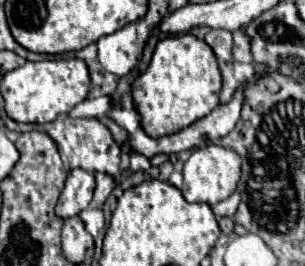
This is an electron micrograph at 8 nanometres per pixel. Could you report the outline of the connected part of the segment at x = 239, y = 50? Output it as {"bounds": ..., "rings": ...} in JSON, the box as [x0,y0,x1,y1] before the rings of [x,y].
{"bounds":[232,26,254,64],"rings":[[[244,26],[234,32],[234,46],[232,46],[234,60],[244,62],[244,64],[252,64],[254,62],[252,60],[252,52],[250,52],[250,42],[252,42],[252,38],[244,32]]]}

